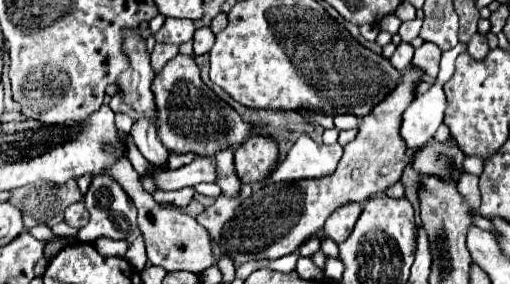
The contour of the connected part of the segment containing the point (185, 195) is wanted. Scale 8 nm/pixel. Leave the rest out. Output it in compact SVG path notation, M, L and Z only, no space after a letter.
M158 188L158 192L152 192L152 196L160 204L168 202L168 204L176 204L176 206L186 206L194 196L194 188L182 188L182 190L174 190L174 192L162 192Z

